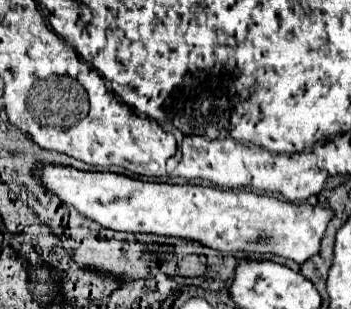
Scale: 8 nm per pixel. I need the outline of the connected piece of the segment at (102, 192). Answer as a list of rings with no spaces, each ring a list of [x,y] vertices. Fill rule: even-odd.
[[[45,166],[35,174],[49,192],[57,194],[63,202],[75,206],[81,214],[105,228],[175,236],[227,254],[273,254],[297,264],[307,262],[317,254],[327,224],[333,218],[333,210],[319,204],[281,202],[273,196],[253,192],[143,182],[111,172],[81,172],[71,166]]]

